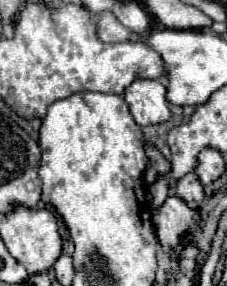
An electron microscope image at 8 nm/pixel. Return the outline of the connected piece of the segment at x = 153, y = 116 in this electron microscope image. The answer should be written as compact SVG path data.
M137 79L125 89L123 99L129 105L131 117L139 127L171 119L165 93L167 89L161 79Z

